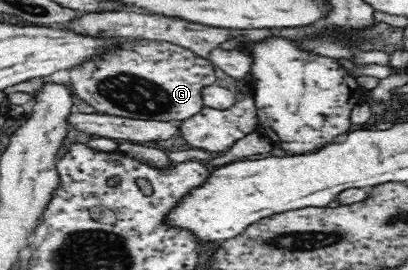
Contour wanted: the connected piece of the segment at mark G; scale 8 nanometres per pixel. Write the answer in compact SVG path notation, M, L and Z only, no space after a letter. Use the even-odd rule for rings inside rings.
M117 39L113 50L69 70L73 93L97 112L151 122L190 119L205 106L202 90L217 81L210 60L174 43L150 39Z

